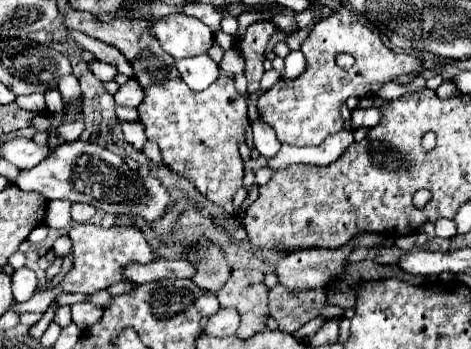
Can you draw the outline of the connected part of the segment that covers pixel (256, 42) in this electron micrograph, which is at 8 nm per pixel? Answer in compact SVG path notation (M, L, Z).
M254 22L248 26L244 40L238 44L238 48L246 60L244 76L248 80L248 94L258 92L258 88L260 88L260 76L264 74L264 66L262 66L264 48L274 30L276 30L276 26L270 22Z

